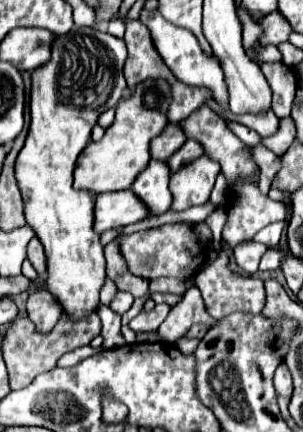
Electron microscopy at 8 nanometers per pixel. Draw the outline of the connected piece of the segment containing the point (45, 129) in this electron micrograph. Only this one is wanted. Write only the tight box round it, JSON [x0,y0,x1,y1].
[16,28,126,318]

